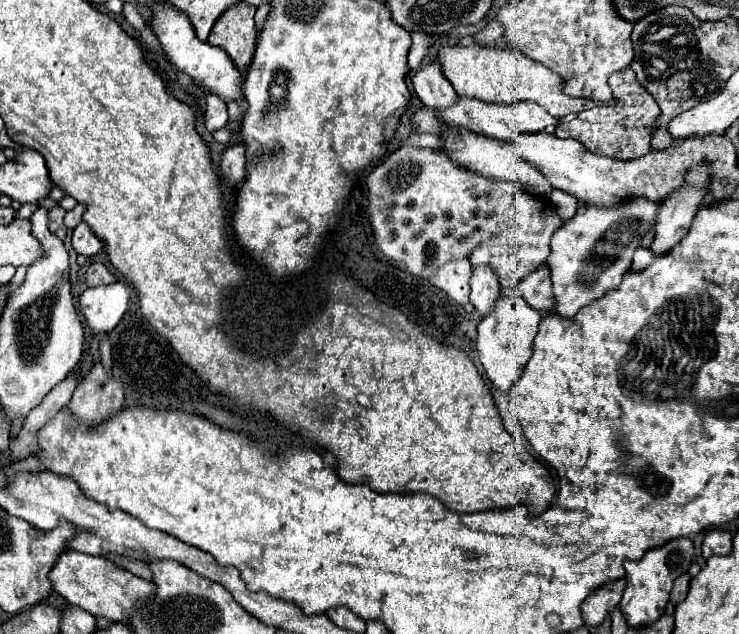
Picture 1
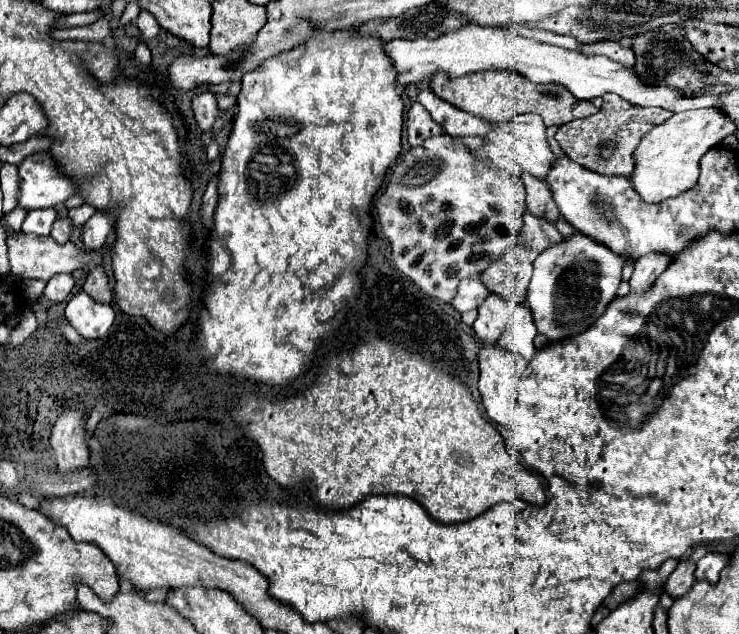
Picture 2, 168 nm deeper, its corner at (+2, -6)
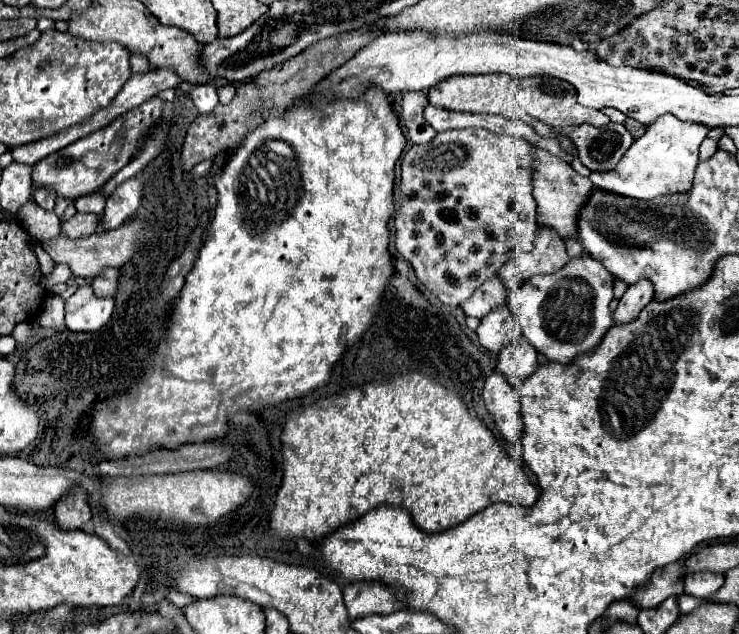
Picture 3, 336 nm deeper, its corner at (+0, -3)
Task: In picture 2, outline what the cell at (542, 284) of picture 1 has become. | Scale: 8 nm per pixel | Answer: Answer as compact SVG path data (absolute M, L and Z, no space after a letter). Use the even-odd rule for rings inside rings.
M523 304L513 308L513 324L509 326L509 330L503 334L503 338L497 342L501 348L507 348L511 352L521 354L527 362L533 358L535 346L533 346L533 338L537 336L537 328L533 324L531 312L529 308L525 308Z

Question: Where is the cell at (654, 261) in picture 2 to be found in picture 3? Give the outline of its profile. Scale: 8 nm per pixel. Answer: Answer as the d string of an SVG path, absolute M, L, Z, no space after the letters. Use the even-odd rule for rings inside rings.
M643 277L637 283L629 285L625 295L619 299L619 307L613 315L615 323L621 325L621 323L633 321L637 317L637 313L651 301L651 297L653 297L653 285L647 277Z

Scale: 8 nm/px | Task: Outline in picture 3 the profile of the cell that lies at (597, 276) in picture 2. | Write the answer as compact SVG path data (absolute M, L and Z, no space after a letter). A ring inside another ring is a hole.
M589 253L571 257L567 265L553 273L529 277L507 299L523 335L539 353L551 361L571 361L575 353L595 347L605 329L611 327L609 301L613 299L615 277Z

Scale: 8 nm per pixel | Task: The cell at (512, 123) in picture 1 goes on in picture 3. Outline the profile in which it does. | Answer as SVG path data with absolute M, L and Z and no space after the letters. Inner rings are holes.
M531 145L535 161L533 161L533 197L537 201L537 211L541 215L541 225L551 225L553 229L559 229L559 235L565 237L577 237L577 215L581 209L581 203L587 201L591 195L591 181L583 175L579 175L569 163L565 163L561 157Z

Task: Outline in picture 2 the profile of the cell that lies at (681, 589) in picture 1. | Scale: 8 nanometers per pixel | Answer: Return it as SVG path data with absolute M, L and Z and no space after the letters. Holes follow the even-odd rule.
M681 558L675 572L665 582L665 590L669 592L671 598L681 598L683 594L689 592L689 588L695 584L693 572L695 572L695 562L691 558Z

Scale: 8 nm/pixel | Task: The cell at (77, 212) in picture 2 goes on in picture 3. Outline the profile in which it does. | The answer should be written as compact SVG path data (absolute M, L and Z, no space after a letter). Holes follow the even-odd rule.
M99 193L83 195L83 197L75 199L73 205L75 205L75 209L79 213L95 213L95 215L101 215L103 213L103 205L105 205L105 197L99 195Z

